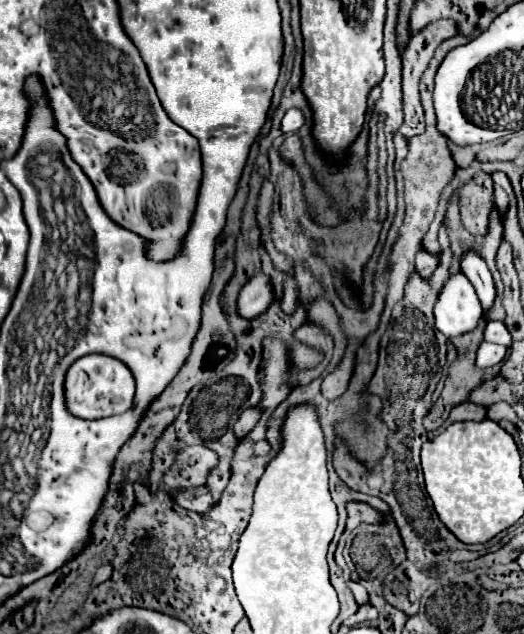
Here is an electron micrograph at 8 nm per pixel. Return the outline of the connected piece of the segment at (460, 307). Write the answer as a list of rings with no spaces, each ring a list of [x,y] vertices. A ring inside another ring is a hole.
[[[455,274],[443,286],[435,304],[435,326],[447,336],[471,332],[483,316],[473,284],[465,274]]]

